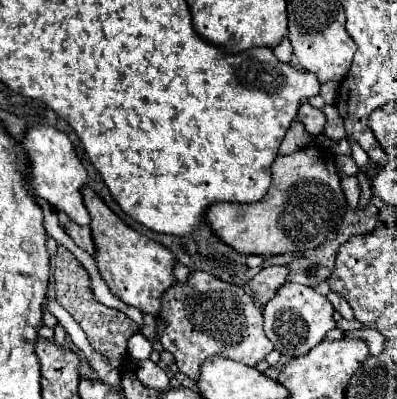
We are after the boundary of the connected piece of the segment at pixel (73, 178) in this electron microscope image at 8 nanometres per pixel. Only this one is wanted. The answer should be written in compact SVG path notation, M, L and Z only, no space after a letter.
M36 126L26 132L26 136L22 138L22 144L30 156L30 166L32 166L30 184L34 192L42 200L46 200L54 210L64 212L72 222L80 226L90 226L90 214L82 198L82 186L88 182L88 172L82 166L80 158L76 156L70 138L56 128Z

